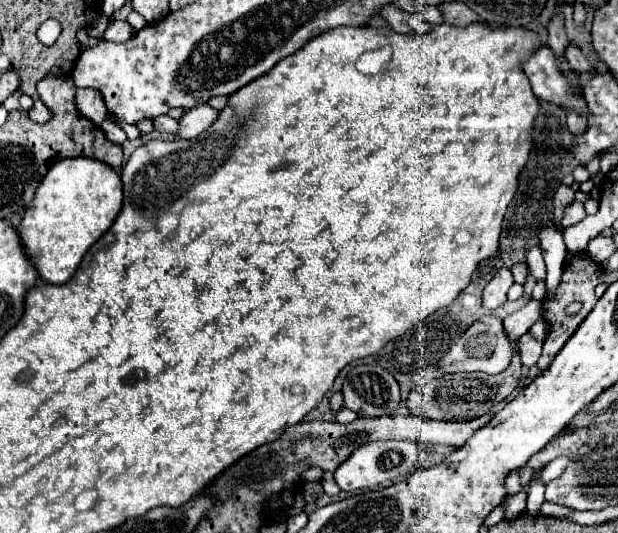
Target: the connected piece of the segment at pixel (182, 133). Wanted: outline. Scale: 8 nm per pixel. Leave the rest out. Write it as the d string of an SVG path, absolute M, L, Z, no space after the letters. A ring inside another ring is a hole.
M202 103L194 109L188 109L178 121L180 127L178 127L176 139L196 139L204 129L208 129L212 125L212 121L216 117L218 117L218 111L206 103Z

